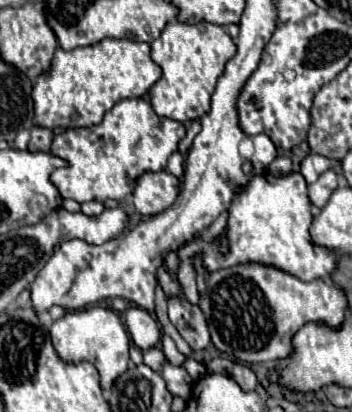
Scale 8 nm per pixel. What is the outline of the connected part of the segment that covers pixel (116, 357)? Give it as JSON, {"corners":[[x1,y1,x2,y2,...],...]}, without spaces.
{"corners":[[103,306,69,310,51,326,51,340,65,362,91,362,101,376,101,388,109,390,119,374,129,366,129,334,117,312]]}

